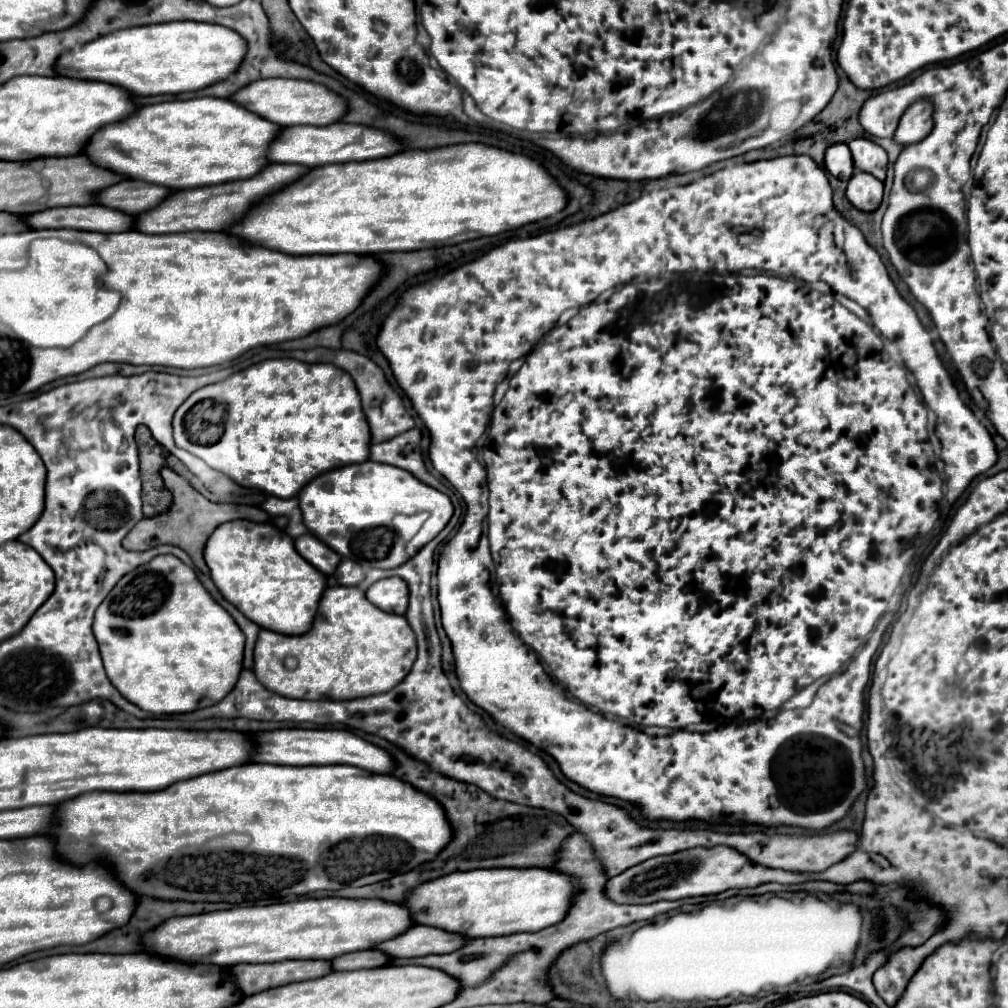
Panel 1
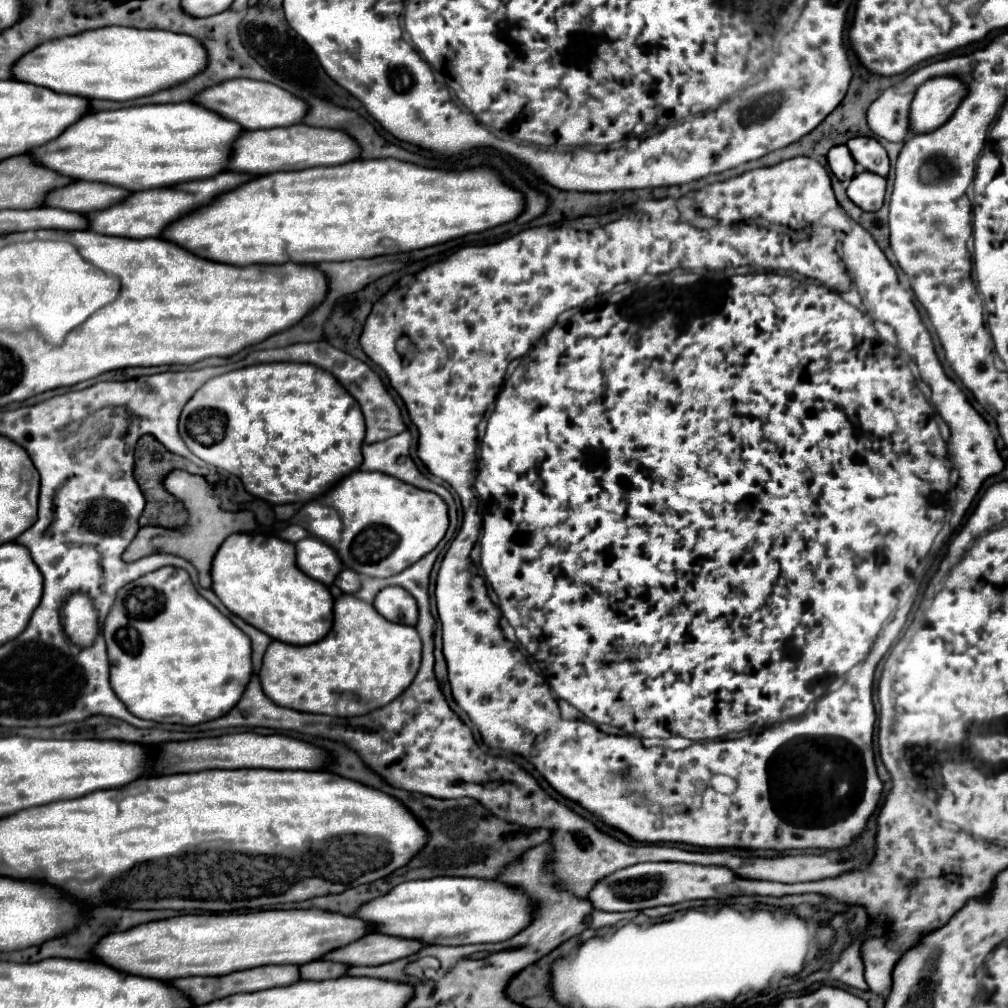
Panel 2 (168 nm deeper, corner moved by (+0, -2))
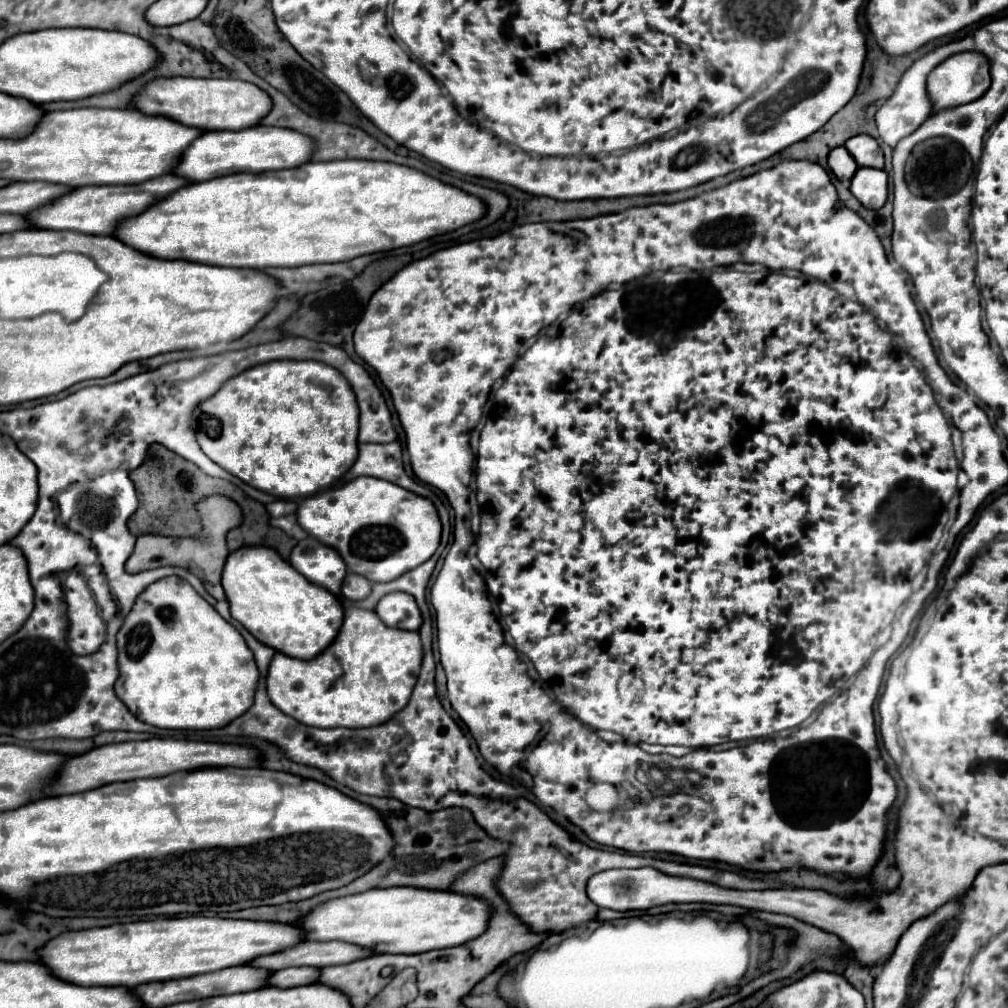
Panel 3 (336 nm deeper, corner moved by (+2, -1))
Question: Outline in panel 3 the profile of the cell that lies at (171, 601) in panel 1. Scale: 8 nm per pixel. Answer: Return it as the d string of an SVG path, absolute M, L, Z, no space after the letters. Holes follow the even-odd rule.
M166 577L152 583L134 603L118 631L120 677L116 695L144 723L160 729L220 729L244 715L256 695L258 667L242 635L202 599L188 581Z

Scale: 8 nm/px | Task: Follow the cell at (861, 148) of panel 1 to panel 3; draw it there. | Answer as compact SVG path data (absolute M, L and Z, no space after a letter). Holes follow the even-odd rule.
M856 135L856 137L848 139L846 149L850 151L850 155L856 159L856 163L860 167L876 167L876 169L884 167L882 149L880 149L878 141L870 135Z

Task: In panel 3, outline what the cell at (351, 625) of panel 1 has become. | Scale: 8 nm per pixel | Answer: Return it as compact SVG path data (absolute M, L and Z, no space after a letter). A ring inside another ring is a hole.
M350 607L338 637L316 659L300 661L276 653L266 677L266 689L280 711L308 727L376 727L406 707L420 665L422 643L416 631L390 629L374 611Z

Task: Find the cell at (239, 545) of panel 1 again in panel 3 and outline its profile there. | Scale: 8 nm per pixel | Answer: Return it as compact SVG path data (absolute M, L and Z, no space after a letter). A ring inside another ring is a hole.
M242 547L230 553L222 573L222 585L234 619L260 643L288 657L302 661L318 657L342 627L344 609L338 597L310 583L270 547Z

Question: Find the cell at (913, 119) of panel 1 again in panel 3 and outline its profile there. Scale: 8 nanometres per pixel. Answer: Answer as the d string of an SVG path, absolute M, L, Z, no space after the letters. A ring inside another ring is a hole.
M964 51L948 57L928 77L928 95L934 111L958 107L982 97L990 87L990 59L978 51Z

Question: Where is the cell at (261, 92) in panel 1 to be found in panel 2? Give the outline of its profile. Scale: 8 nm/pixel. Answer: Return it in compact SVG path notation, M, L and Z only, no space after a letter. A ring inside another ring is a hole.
M236 78L236 80L228 80L224 84L206 88L194 100L196 100L196 104L204 104L206 108L220 112L222 116L232 116L232 120L240 120L240 124L244 124L244 128L248 128L248 130L300 124L304 120L304 116L308 114L308 104L300 96L296 96L276 84L248 80L248 78Z

